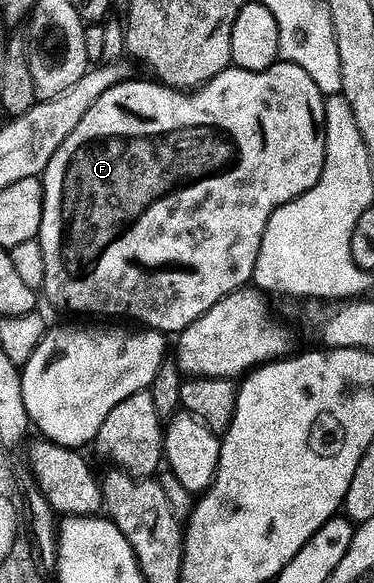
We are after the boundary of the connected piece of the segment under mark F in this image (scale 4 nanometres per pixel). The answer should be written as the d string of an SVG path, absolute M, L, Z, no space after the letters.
M280 61L264 71L246 71L232 65L216 79L205 83L204 87L180 94L183 96L179 99L179 108L167 107L163 111L169 125L159 127L159 119L155 116L154 95L158 93L160 84L155 83L124 81L102 93L44 169L41 176L43 220L38 237L41 253L44 254L41 295L46 302L48 299L53 306L60 307L63 311L72 311L75 315L132 319L135 322L132 324L160 331L167 337L175 337L197 322L203 314L207 314L223 298L246 288L254 280L261 241L273 213L277 213L277 209L293 202L297 197L309 193L309 189L313 189L313 185L321 181L321 173L327 160L327 104L325 96L309 73L295 64Z

